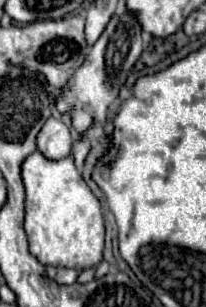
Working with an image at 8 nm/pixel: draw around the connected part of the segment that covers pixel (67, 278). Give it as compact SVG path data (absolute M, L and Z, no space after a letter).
M47 267L47 275L61 285L71 285L71 283L77 281L79 271L77 269L67 269L67 267Z

